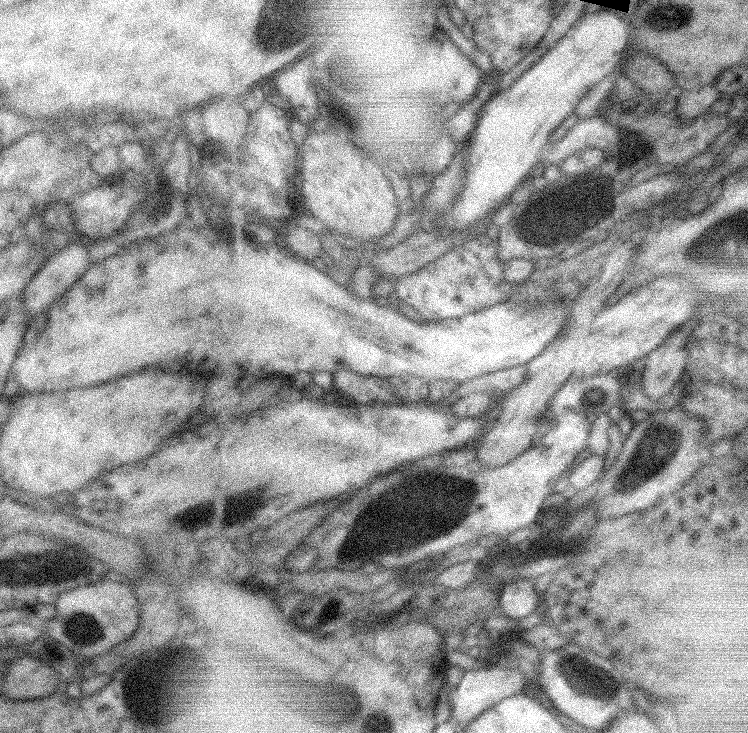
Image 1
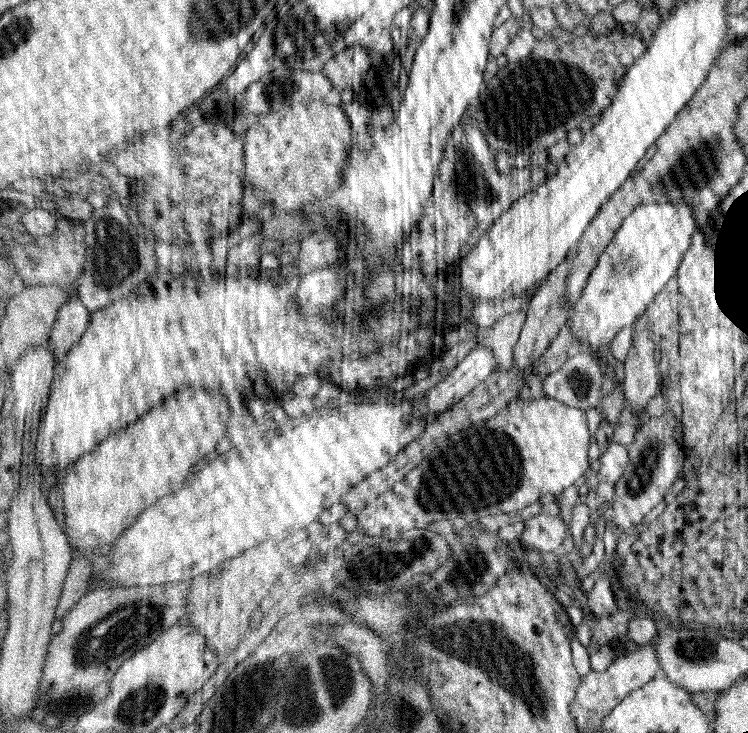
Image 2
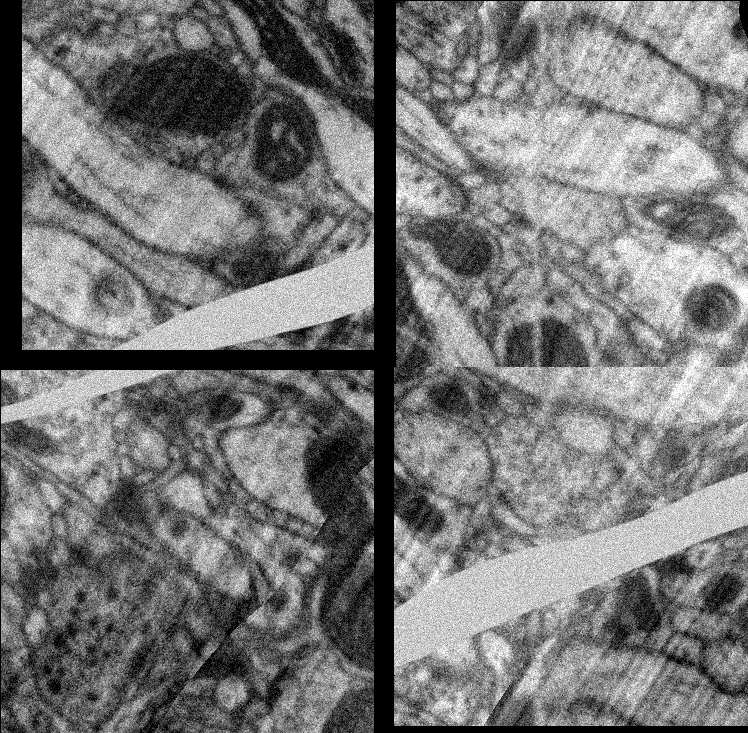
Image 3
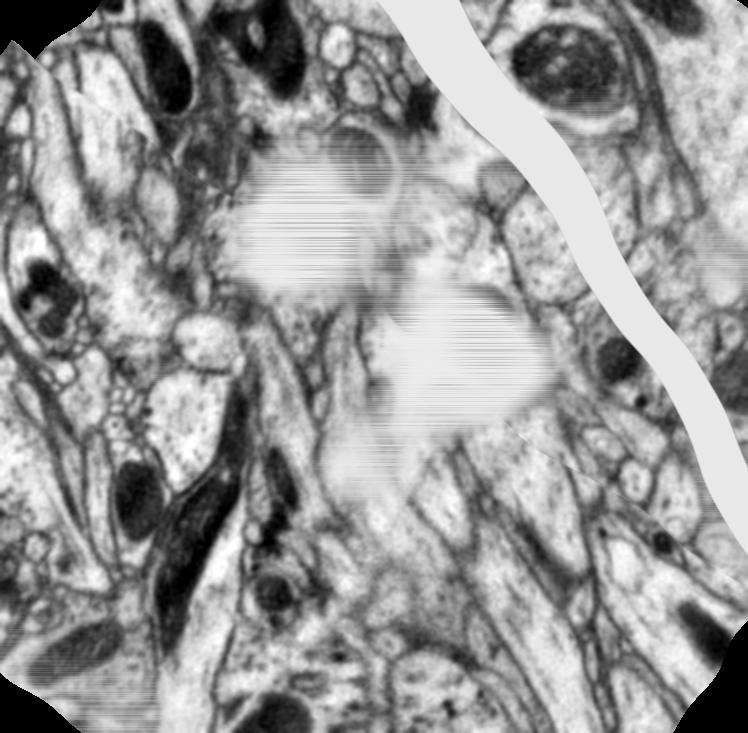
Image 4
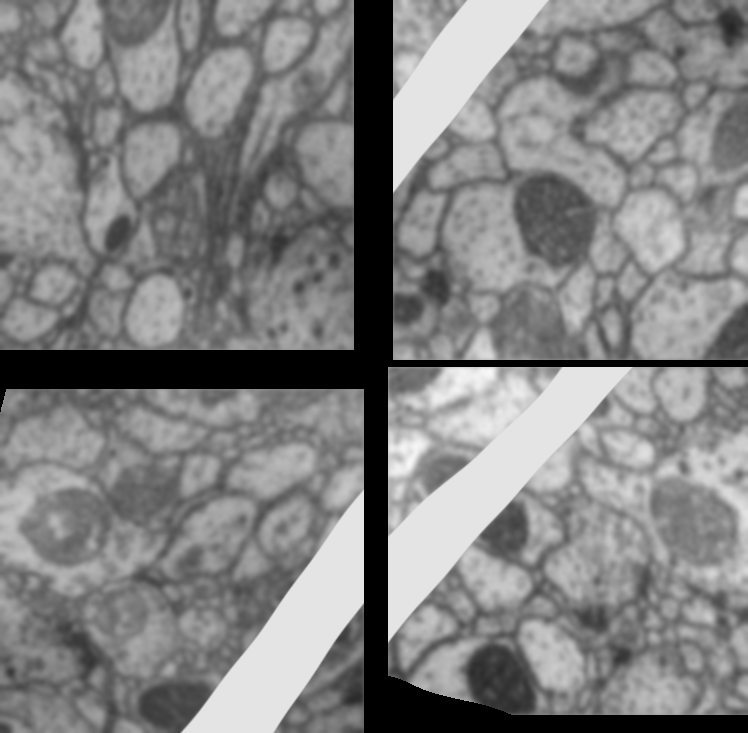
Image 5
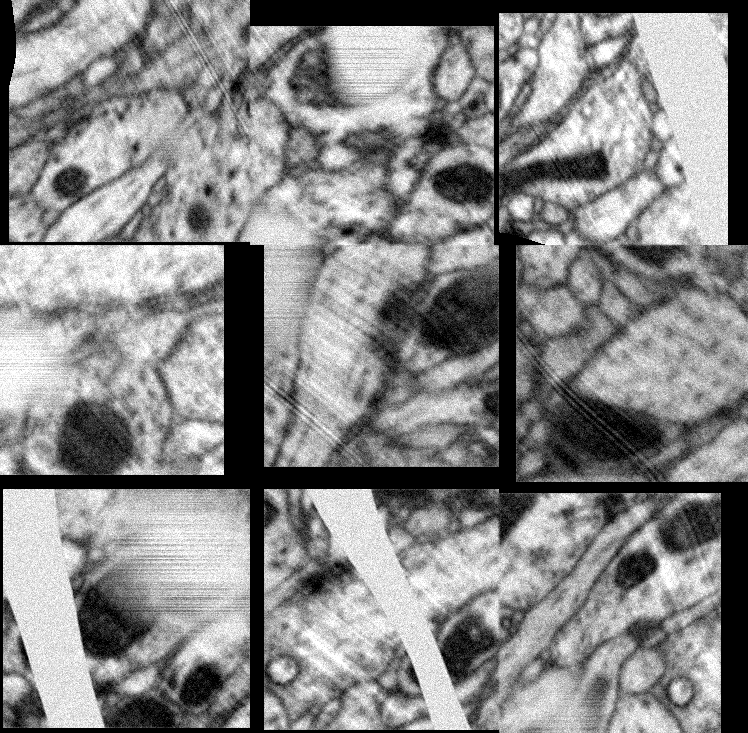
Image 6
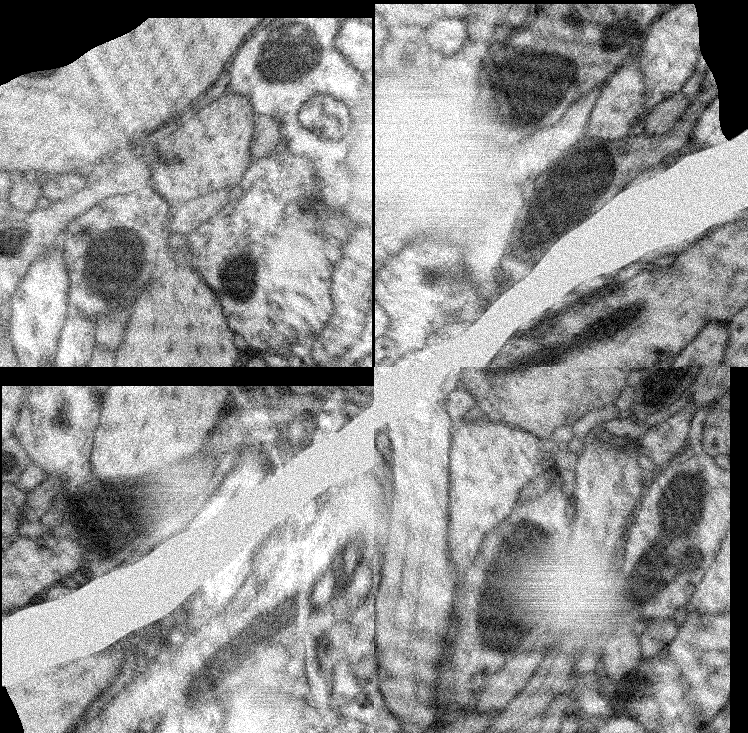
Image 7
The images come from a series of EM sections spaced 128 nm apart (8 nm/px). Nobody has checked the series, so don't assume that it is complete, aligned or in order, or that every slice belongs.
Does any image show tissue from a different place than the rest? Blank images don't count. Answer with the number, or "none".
5

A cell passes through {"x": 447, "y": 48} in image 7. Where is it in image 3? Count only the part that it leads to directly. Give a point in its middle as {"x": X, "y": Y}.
{"x": 189, "y": 33}

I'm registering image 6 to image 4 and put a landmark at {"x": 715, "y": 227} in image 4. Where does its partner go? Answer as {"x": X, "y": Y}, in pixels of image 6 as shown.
{"x": 118, "y": 308}

